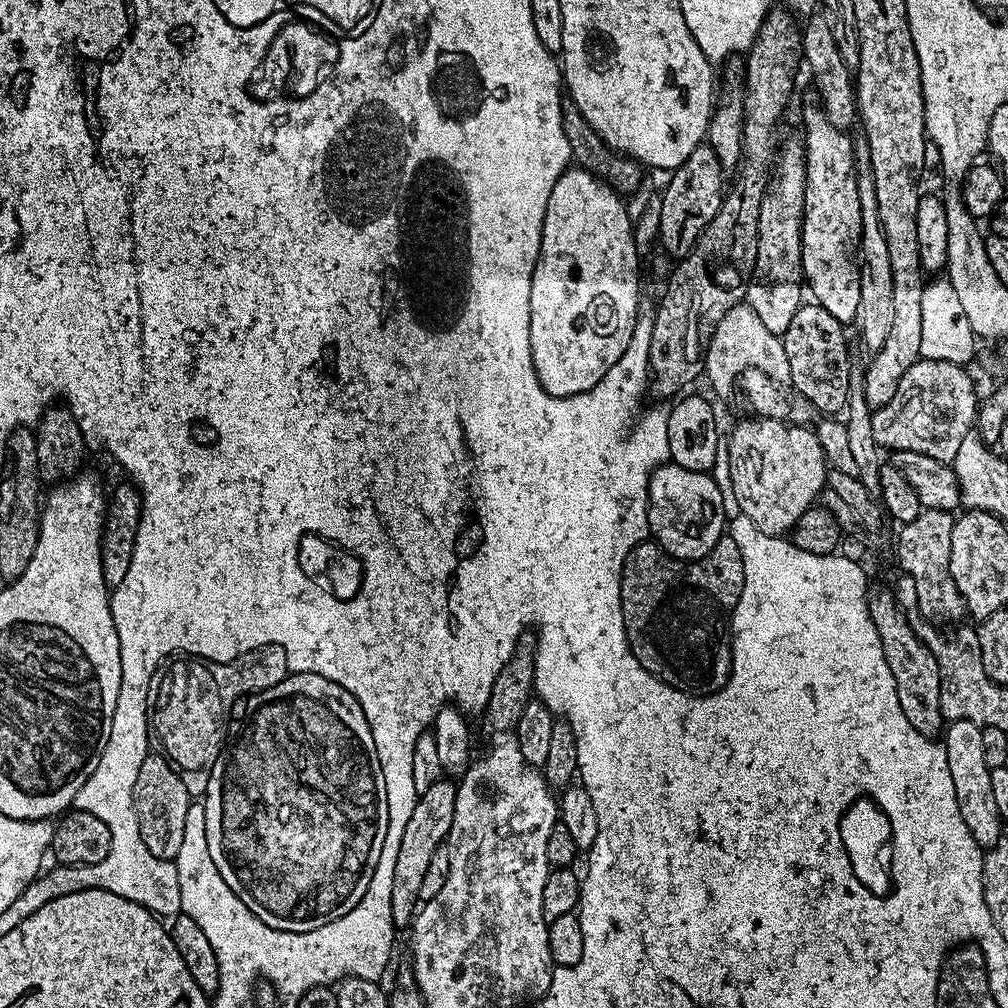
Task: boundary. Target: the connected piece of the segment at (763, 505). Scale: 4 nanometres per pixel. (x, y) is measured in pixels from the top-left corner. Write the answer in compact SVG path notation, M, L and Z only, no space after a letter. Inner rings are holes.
M751 418L744 420L726 440L726 456L728 452L728 480L732 483L730 496L736 499L739 515L750 518L758 530L771 536L784 536L791 533L796 519L817 503L818 497L825 491L830 471L824 458L822 446L818 446L818 438L811 427L789 424L782 420L766 420Z

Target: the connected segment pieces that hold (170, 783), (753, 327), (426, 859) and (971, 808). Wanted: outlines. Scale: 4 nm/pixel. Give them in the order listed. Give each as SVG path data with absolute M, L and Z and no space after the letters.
M159 754L145 755L142 766L138 766L138 778L132 784L132 812L136 816L135 831L146 850L159 860L175 861L178 850L182 850L182 838L186 834L186 814L190 797L182 778L174 774L166 757Z
M741 302L726 313L708 339L708 347L704 350L704 376L718 395L728 396L748 368L762 370L762 374L768 374L772 380L779 382L787 381L790 374L783 339L770 334L750 305Z
M441 778L428 787L425 792L415 797L410 814L410 822L406 822L406 830L398 832L398 859L394 862L394 890L390 892L390 912L392 923L397 929L404 930L411 925L421 903L420 887L430 862L439 848L445 847L450 826L454 822L454 802L456 801L456 784L451 779Z
M951 721L943 729L942 743L946 750L946 762L950 762L952 796L958 798L960 820L966 822L968 835L974 837L981 849L987 850L1002 839L1002 821L998 805L994 803L994 790L990 786L992 769L986 766L986 754L982 751L982 728L974 722Z

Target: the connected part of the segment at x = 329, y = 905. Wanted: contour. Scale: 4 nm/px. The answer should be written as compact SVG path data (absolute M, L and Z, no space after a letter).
M294 672L278 686L270 686L247 697L244 717L236 729L231 729L223 752L214 762L210 782L206 786L202 803L206 818L206 846L210 846L210 858L218 866L218 874L226 878L226 886L242 898L242 902L266 926L283 932L314 932L327 929L330 922L350 914L354 906L366 894L370 878L374 878L374 866L381 862L382 844L386 842L388 827L388 807L386 806L386 778L382 778L382 766L378 762L378 750L374 750L374 734L366 722L366 714L360 701L354 698L343 684L330 682L322 674L313 672Z

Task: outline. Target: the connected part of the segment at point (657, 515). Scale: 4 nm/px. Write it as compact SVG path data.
M671 462L653 468L648 480L648 527L655 543L675 560L703 560L720 541L726 528L726 492L706 472L686 470Z

